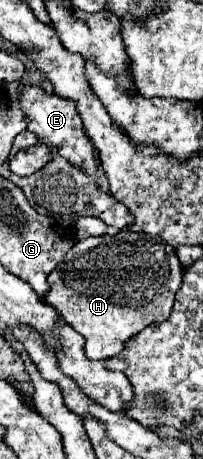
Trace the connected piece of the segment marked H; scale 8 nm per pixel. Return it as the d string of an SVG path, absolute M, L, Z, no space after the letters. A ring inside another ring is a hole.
M122 230L116 236L104 234L96 238L86 238L76 242L64 260L48 276L50 292L46 300L50 306L62 312L64 320L84 336L84 352L90 360L108 360L116 356L124 344L144 330L148 324L168 320L176 292L182 284L182 264L172 246L164 244L160 236L144 236L132 230Z

